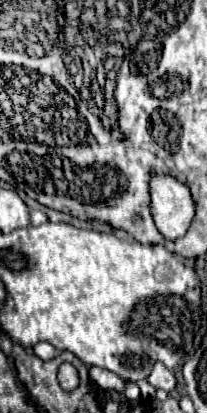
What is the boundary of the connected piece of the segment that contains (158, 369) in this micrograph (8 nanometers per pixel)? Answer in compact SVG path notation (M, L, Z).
M162 362L154 364L154 368L152 368L152 372L150 372L150 376L148 376L146 380L148 380L148 384L152 384L154 388L162 388L162 390L166 390L166 392L170 392L170 390L176 386L176 378L174 378L172 370L168 370Z

